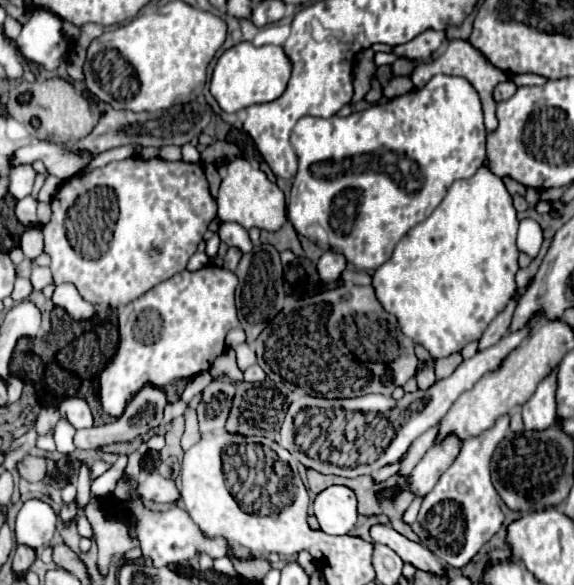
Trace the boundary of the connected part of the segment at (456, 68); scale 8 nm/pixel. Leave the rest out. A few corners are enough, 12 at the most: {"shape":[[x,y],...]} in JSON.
{"shape":[[467,40],[419,62],[411,74],[423,88],[435,74],[465,76],[479,92],[485,128],[495,130],[493,88],[509,76]]}

